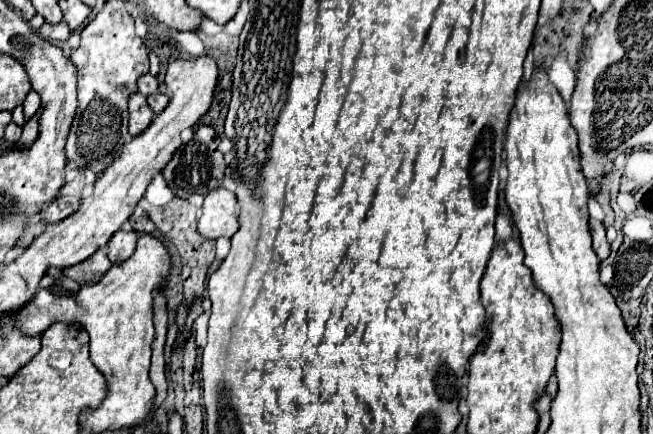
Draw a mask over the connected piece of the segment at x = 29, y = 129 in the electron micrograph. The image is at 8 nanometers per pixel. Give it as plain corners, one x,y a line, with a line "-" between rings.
40,111
24,125
24,131
22,131
22,139
18,141
18,145
22,145
22,147
28,147
34,139
36,139
36,135
38,135
38,129
36,129
36,121
38,121
38,115
40,115

